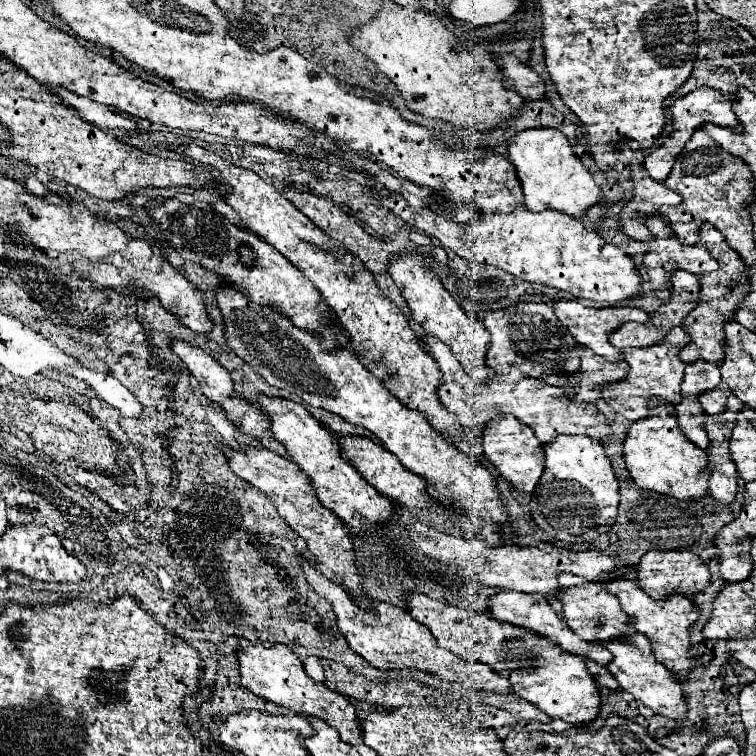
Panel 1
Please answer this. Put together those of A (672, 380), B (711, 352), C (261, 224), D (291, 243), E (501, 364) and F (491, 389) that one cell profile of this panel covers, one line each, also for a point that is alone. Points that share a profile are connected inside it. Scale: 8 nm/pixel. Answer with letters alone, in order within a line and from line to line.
A
B
C D
E
F

